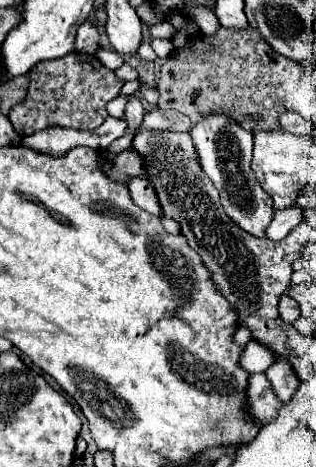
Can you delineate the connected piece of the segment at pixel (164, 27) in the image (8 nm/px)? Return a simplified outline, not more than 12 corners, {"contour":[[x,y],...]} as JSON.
{"contour":[[167,21],[149,25],[151,39],[171,39],[175,29]]}

